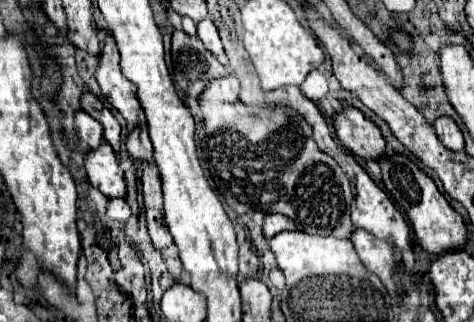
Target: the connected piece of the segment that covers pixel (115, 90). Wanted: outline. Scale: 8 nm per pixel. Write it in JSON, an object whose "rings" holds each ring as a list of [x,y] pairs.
{"rings":[[[104,36],[104,46],[100,50],[98,66],[94,72],[104,98],[124,116],[124,120],[134,126],[138,118],[142,118],[142,108],[136,98],[136,86],[124,78],[120,70],[120,56],[116,54],[116,44],[112,42],[112,36]]]}

